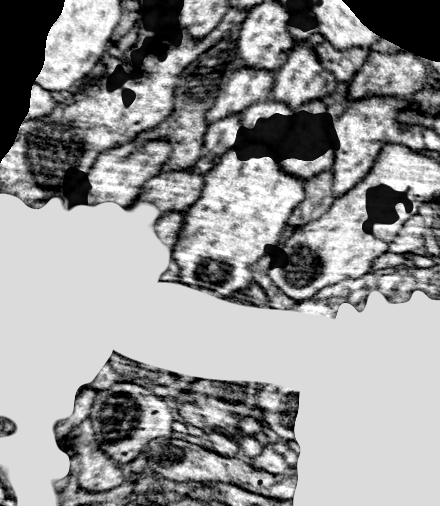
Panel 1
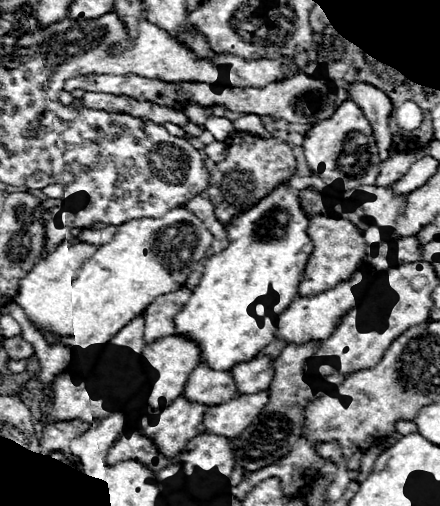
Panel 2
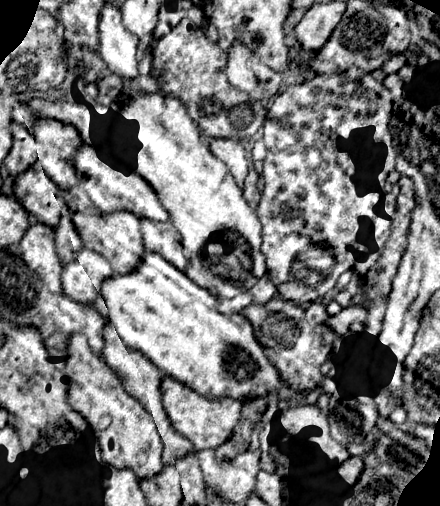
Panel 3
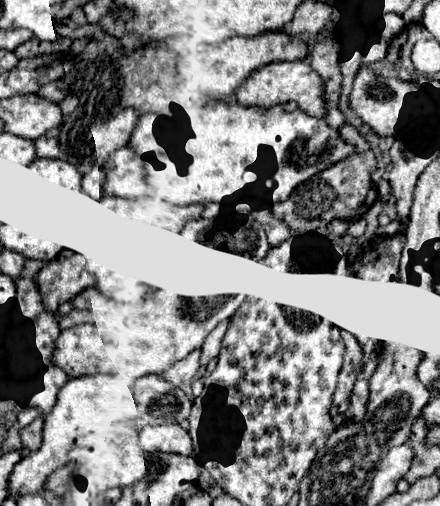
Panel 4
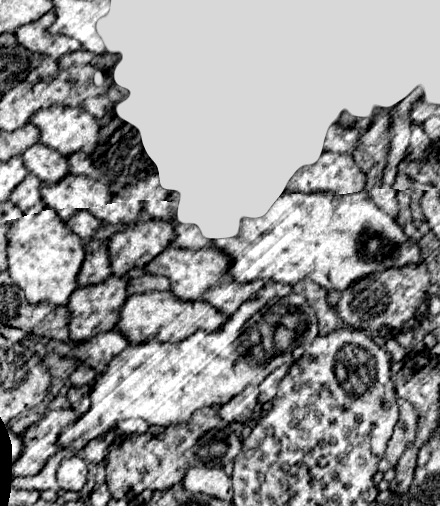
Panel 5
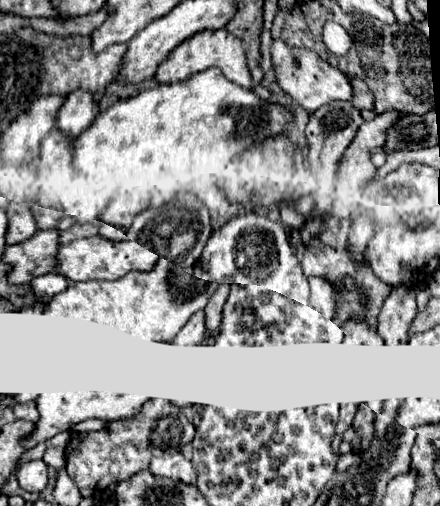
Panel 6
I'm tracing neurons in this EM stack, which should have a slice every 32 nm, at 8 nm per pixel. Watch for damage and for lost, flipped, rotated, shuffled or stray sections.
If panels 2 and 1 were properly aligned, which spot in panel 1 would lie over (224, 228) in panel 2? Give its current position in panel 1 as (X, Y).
(257, 281)

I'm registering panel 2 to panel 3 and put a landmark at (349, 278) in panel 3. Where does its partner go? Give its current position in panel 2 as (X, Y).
(174, 125)

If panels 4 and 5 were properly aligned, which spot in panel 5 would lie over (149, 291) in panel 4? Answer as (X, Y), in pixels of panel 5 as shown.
(219, 322)

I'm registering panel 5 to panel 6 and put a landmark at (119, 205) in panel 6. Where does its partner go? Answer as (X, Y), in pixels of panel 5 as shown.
(231, 288)

